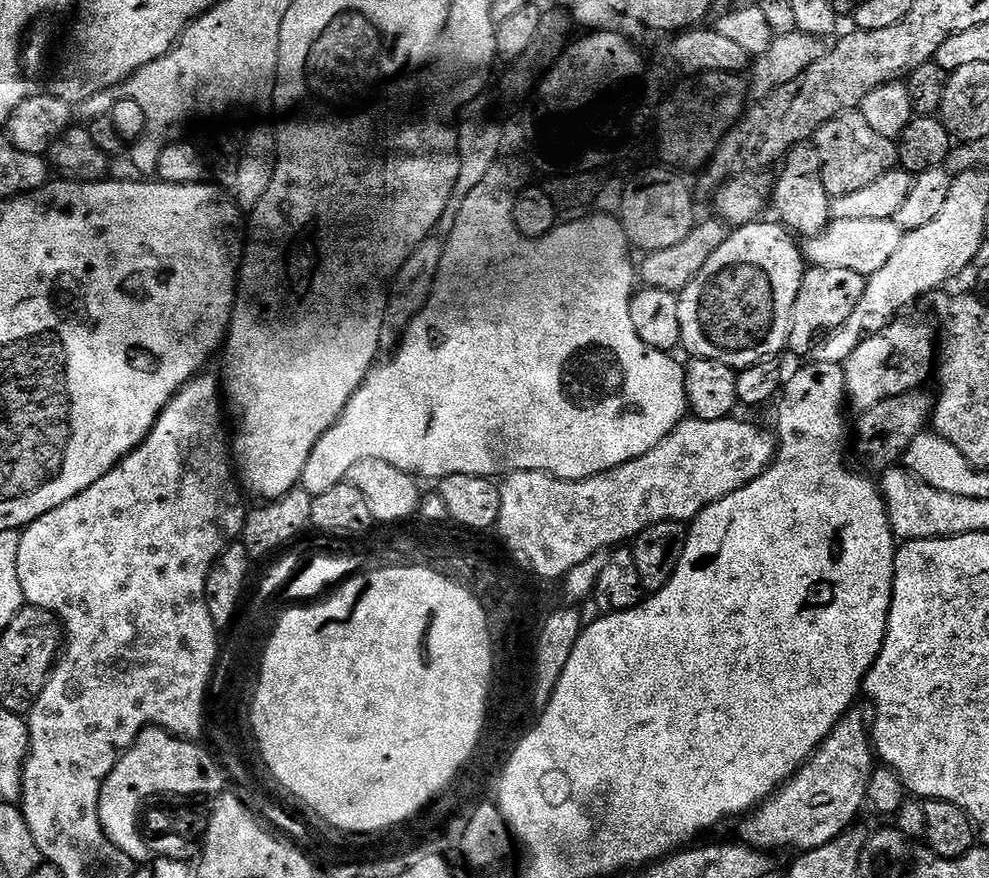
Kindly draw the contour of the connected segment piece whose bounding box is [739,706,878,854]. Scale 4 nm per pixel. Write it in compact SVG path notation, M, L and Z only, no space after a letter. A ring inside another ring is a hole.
M860 706L853 707L792 779L739 821L739 839L769 854L776 854L779 848L796 848L801 853L826 846L853 827L857 823L856 815L865 811L870 778L877 767L869 721L866 716L864 720Z

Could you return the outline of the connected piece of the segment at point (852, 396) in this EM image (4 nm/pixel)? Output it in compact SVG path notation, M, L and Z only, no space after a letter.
M897 318L881 332L864 337L842 366L846 396L856 410L878 406L878 402L886 402L886 398L919 389L920 380L927 378L931 368L933 371L934 340L932 344L931 330L924 324L904 319Z

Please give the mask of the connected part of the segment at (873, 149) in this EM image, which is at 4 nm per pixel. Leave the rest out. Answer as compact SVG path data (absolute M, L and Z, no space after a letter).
M858 110L835 116L826 122L826 126L816 132L814 146L820 155L822 186L826 186L829 196L833 198L865 189L898 164L897 141L882 138L882 134L877 134Z

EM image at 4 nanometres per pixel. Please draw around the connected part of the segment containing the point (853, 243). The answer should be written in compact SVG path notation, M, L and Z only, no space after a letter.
M847 219L832 220L828 229L805 239L802 244L804 259L813 268L826 270L854 270L854 274L862 274L865 278L878 274L886 261L902 246L905 231L900 228L895 219Z

